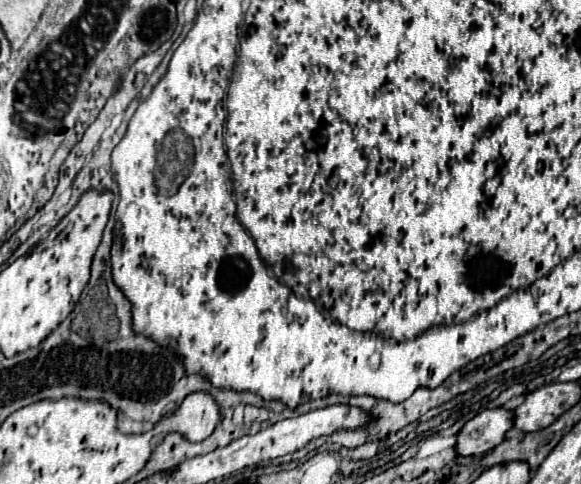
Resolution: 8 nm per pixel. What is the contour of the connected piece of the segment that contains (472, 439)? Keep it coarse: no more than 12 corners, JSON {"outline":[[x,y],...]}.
{"outline":[[486,409],[458,433],[456,453],[482,455],[504,441],[512,411]]}

